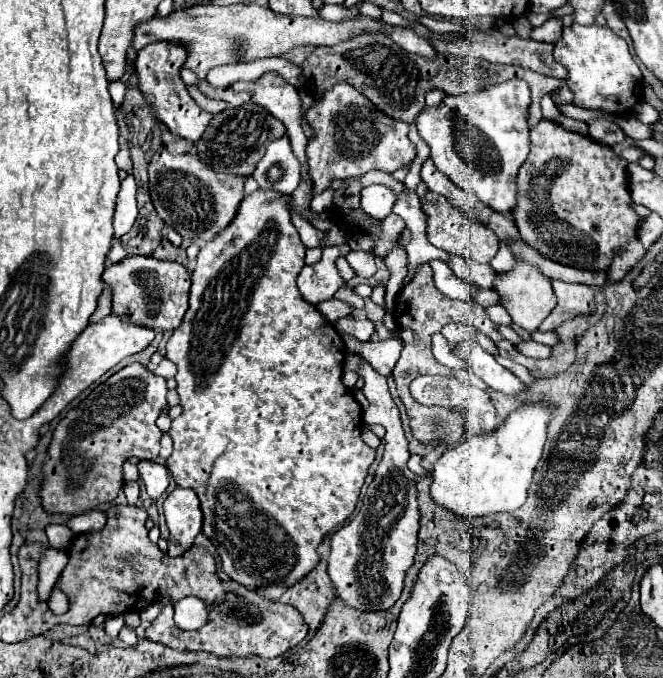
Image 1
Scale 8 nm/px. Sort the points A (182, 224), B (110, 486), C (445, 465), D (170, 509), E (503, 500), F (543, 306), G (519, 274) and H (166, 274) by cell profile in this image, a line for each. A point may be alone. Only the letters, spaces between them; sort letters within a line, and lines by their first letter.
A
B
C E
D
F G
H

